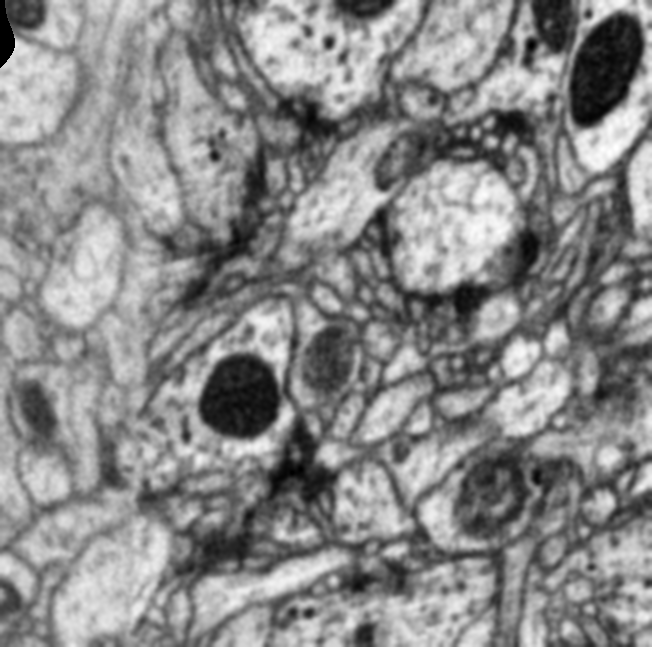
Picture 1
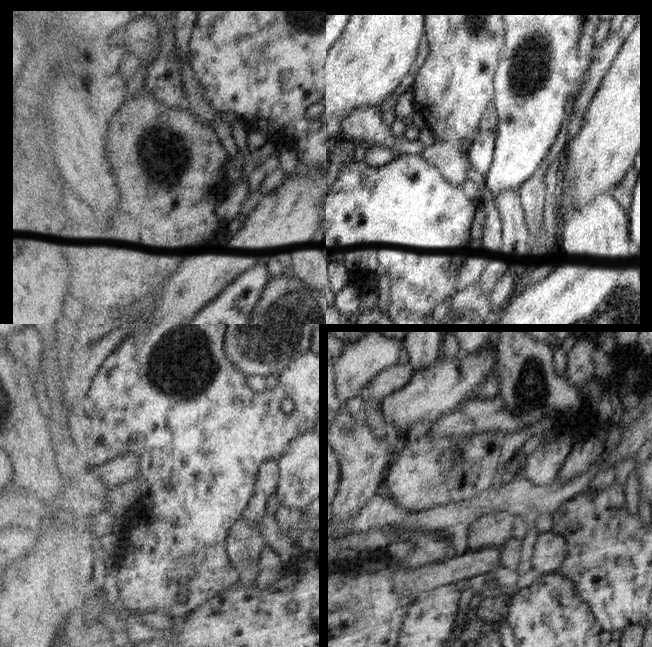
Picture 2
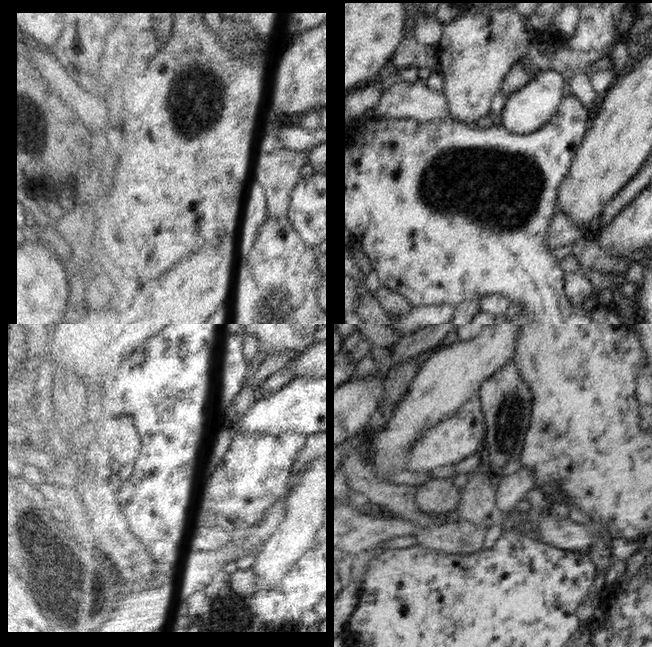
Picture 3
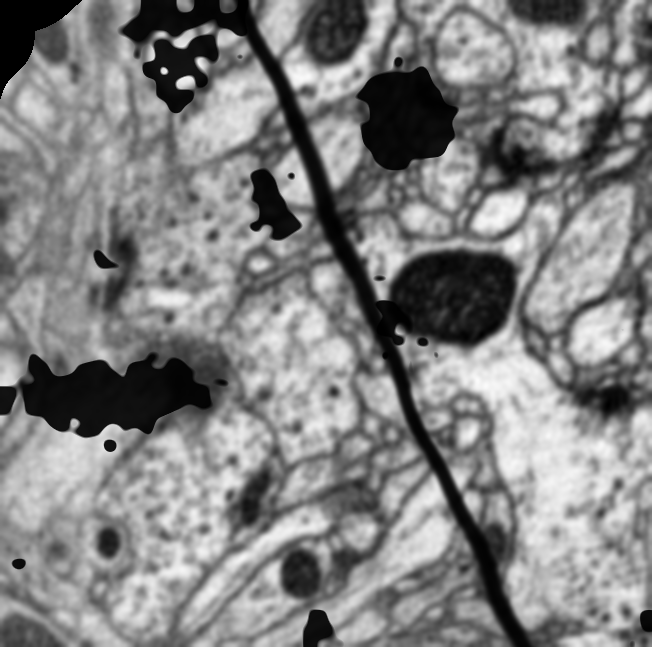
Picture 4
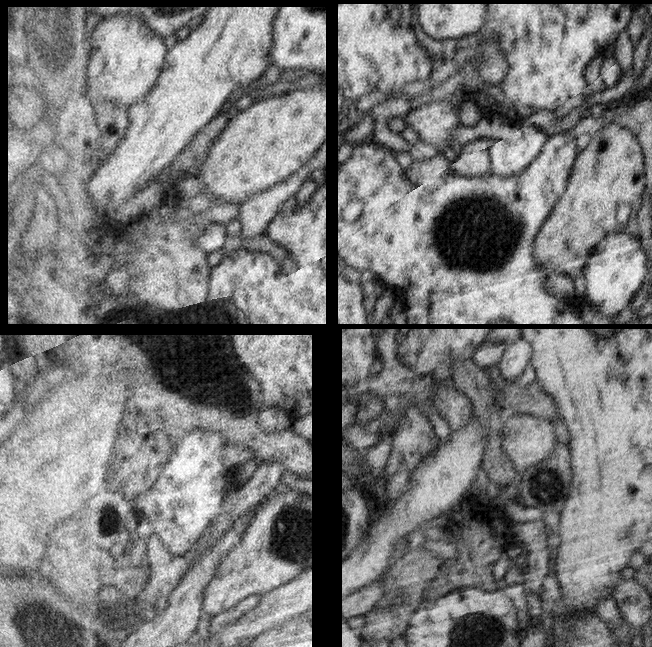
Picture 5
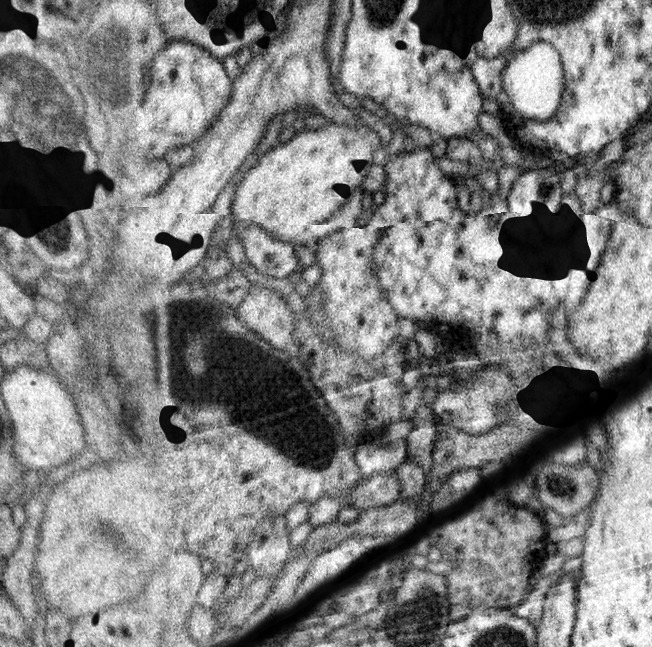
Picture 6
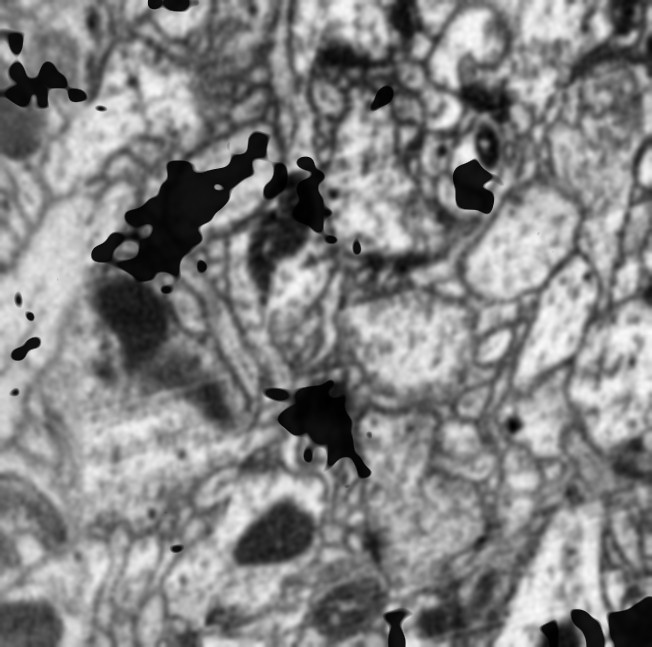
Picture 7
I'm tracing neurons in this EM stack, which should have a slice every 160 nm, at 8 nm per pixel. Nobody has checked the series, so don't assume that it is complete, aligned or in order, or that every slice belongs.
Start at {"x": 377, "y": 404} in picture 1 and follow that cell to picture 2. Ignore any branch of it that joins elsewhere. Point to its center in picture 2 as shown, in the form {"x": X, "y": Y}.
{"x": 375, "y": 353}

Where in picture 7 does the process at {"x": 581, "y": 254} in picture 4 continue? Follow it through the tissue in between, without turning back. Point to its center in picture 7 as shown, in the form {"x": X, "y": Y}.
{"x": 535, "y": 230}

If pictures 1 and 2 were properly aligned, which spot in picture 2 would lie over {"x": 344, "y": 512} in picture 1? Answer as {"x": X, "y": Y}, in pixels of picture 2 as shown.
{"x": 292, "y": 477}

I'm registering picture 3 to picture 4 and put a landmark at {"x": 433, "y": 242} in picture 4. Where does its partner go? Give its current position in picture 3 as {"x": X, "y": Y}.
{"x": 453, "y": 142}

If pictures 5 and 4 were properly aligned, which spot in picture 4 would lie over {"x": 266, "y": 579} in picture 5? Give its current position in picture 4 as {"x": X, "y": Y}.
{"x": 263, "y": 617}

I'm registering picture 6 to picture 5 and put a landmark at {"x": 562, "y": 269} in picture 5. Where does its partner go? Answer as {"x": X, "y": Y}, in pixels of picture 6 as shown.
{"x": 627, "y": 337}

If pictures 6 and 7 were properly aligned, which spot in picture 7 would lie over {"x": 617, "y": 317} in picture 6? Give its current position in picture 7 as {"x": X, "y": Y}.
{"x": 531, "y": 241}

